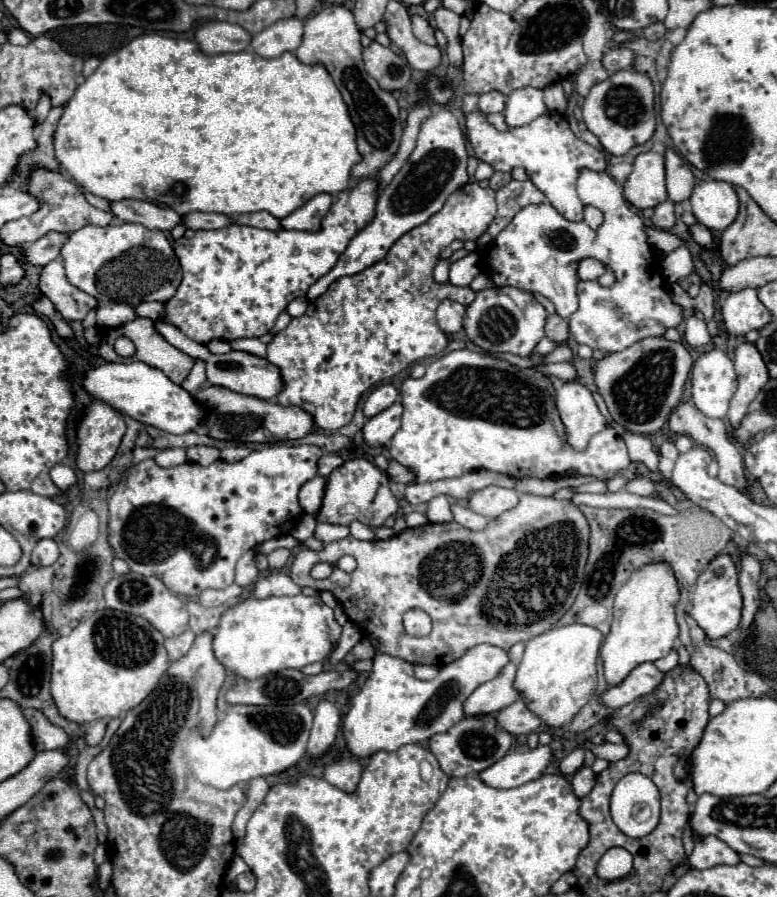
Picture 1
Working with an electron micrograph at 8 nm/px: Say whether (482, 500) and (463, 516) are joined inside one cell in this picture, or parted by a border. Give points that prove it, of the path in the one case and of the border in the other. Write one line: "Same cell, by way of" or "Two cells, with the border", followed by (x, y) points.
Two cells, with the border (465, 504), (470, 510), (476, 512), (476, 514), (481, 514), (482, 516), (485, 516), (487, 519), (489, 519)

